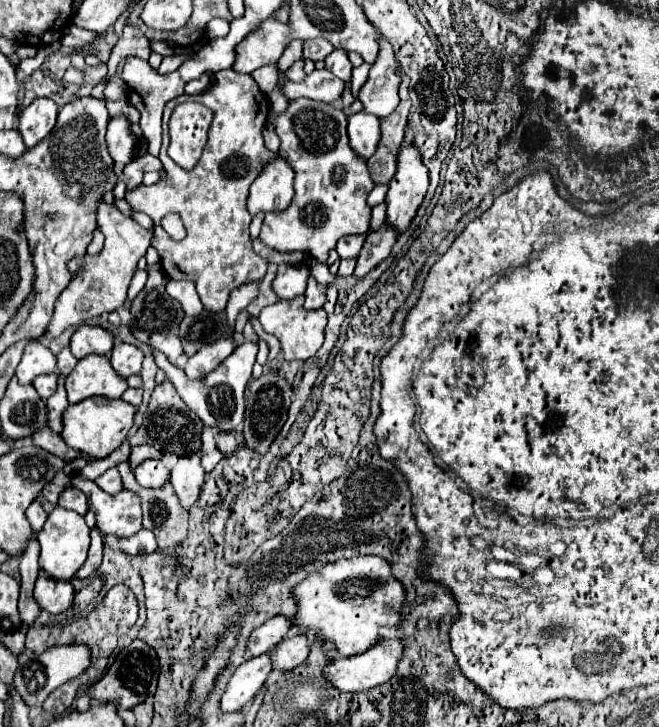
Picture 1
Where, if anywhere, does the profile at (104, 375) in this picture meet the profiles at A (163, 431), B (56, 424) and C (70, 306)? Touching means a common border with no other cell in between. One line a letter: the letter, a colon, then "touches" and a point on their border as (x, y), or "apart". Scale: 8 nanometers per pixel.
A: apart
B: touches (66, 391)
C: apart

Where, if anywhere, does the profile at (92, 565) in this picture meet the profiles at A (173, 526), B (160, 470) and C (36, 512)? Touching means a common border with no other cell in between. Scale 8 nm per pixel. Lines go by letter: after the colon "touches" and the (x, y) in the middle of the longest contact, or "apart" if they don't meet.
A: apart
B: apart
C: apart

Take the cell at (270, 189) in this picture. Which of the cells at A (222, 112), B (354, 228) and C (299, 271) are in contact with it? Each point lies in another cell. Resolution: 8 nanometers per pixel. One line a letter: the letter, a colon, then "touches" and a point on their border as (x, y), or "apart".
A: touches (252, 183)
B: touches (293, 186)
C: apart

